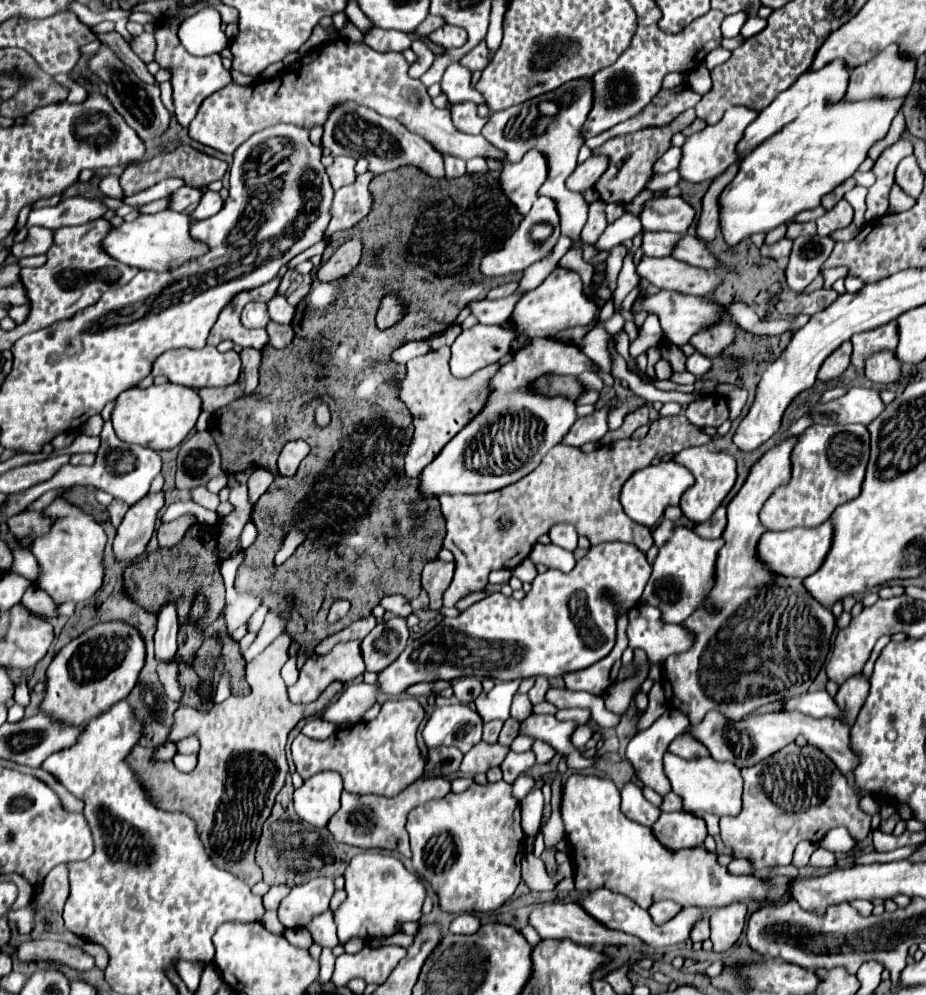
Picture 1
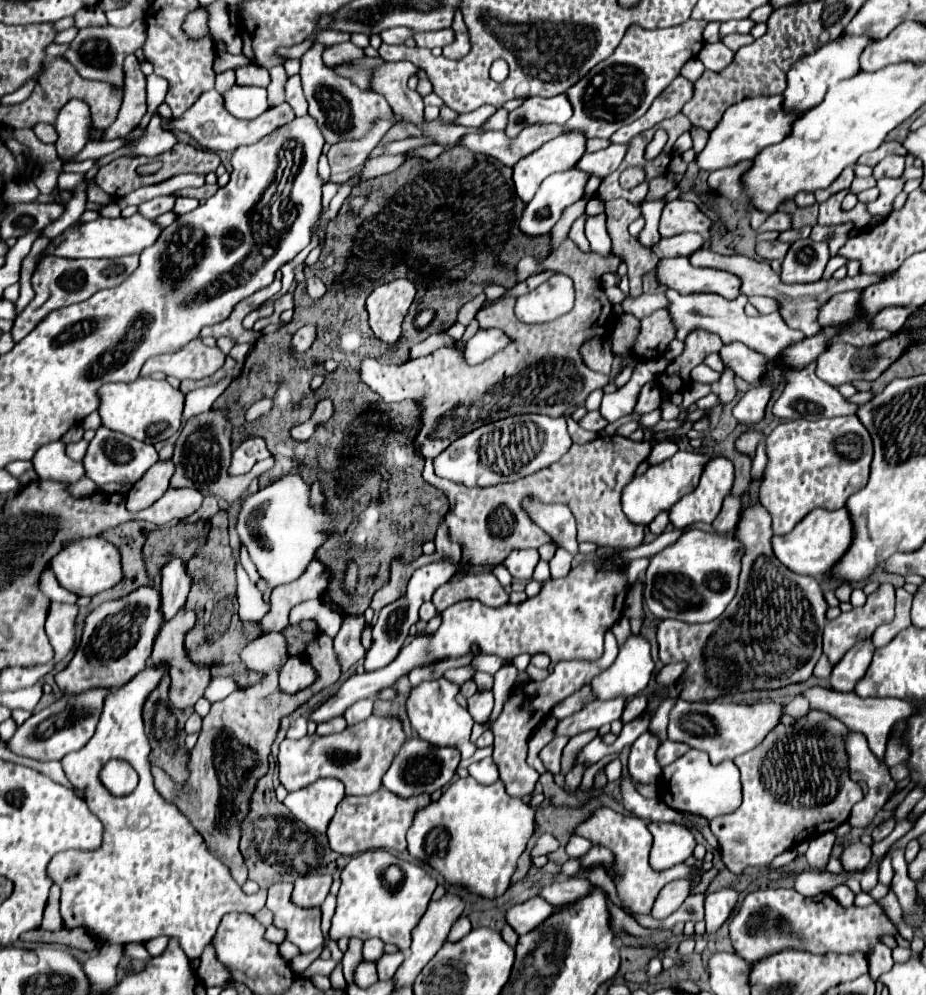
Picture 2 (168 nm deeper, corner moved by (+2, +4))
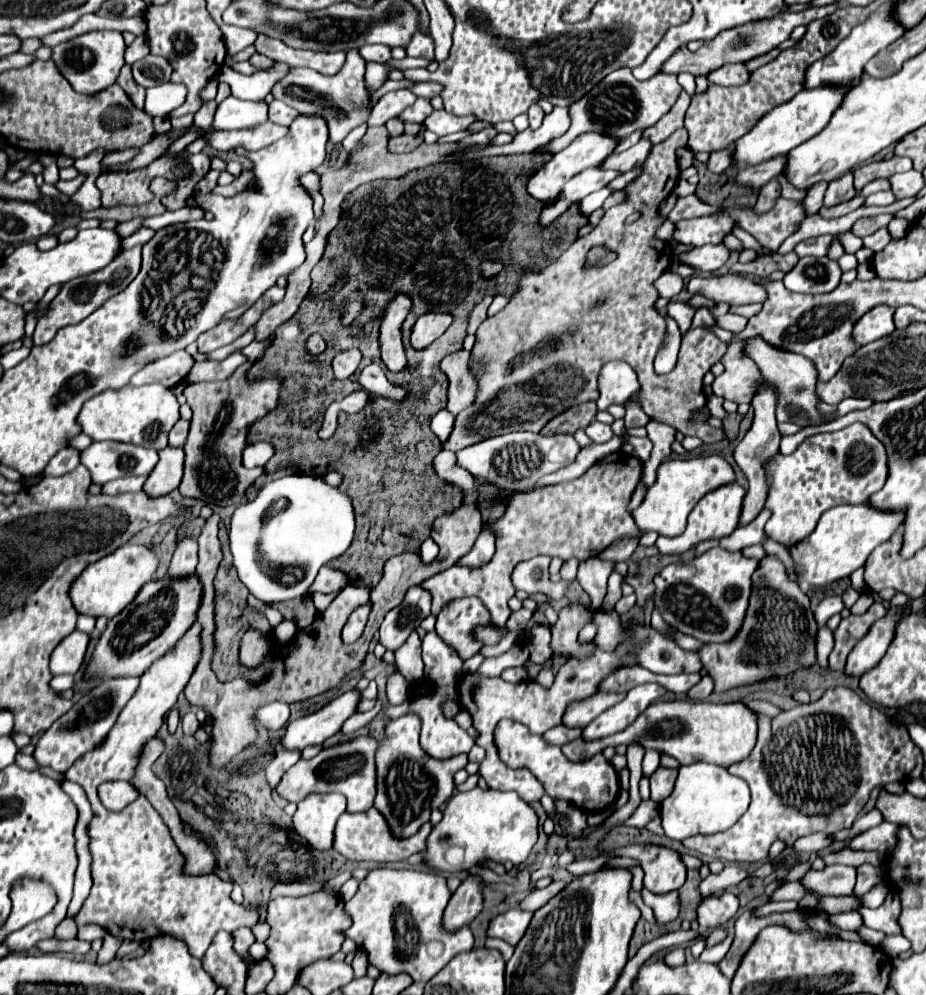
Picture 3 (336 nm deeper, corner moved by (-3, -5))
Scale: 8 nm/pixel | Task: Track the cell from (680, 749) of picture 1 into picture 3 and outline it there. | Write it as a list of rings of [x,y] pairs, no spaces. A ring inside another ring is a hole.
[[[659,766],[653,776],[651,776],[651,800],[653,802],[661,802],[665,800],[671,792],[673,792],[673,784],[677,778],[677,770],[675,768],[663,768]]]

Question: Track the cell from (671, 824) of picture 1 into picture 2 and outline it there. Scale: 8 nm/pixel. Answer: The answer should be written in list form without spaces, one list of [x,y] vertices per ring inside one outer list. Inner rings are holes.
[[[648,823],[648,831],[654,839],[650,849],[650,867],[654,871],[666,871],[684,863],[696,847],[694,835],[688,827],[674,823]]]

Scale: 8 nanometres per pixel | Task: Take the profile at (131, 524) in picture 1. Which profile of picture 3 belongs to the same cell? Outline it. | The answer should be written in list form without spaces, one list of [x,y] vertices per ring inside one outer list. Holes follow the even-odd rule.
[[[163,448],[159,452],[159,462],[155,466],[155,470],[149,474],[143,492],[149,494],[151,498],[159,498],[165,496],[169,492],[173,492],[183,476],[183,448]]]

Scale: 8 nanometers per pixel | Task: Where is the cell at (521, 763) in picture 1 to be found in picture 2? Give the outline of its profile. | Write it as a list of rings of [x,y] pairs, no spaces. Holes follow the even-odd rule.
[[[607,631],[604,638],[604,653],[598,661],[580,661],[580,659],[560,661],[560,663],[556,663],[556,667],[552,669],[552,673],[544,681],[528,681],[526,685],[520,685],[520,687],[512,689],[512,693],[508,695],[508,699],[502,707],[502,713],[498,715],[498,719],[494,719],[490,723],[490,731],[494,733],[494,739],[496,739],[492,759],[498,765],[498,773],[500,773],[502,783],[506,785],[508,795],[512,795],[512,797],[532,795],[532,791],[536,787],[536,781],[540,777],[536,773],[536,769],[532,769],[526,763],[528,739],[530,739],[530,733],[534,731],[534,727],[552,711],[554,705],[558,705],[570,693],[574,693],[574,689],[578,689],[578,685],[590,683],[594,675],[608,669],[617,654],[618,642],[613,632]]]

